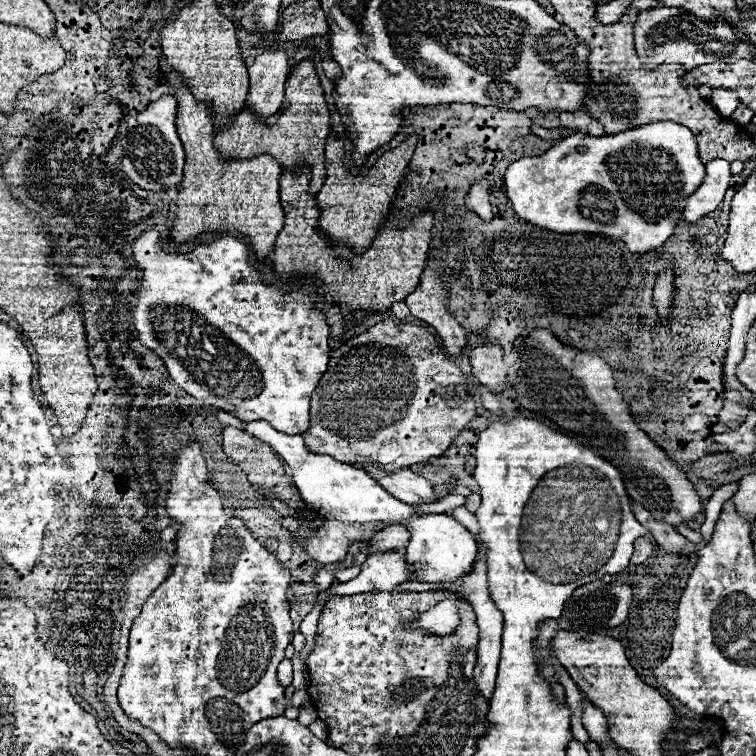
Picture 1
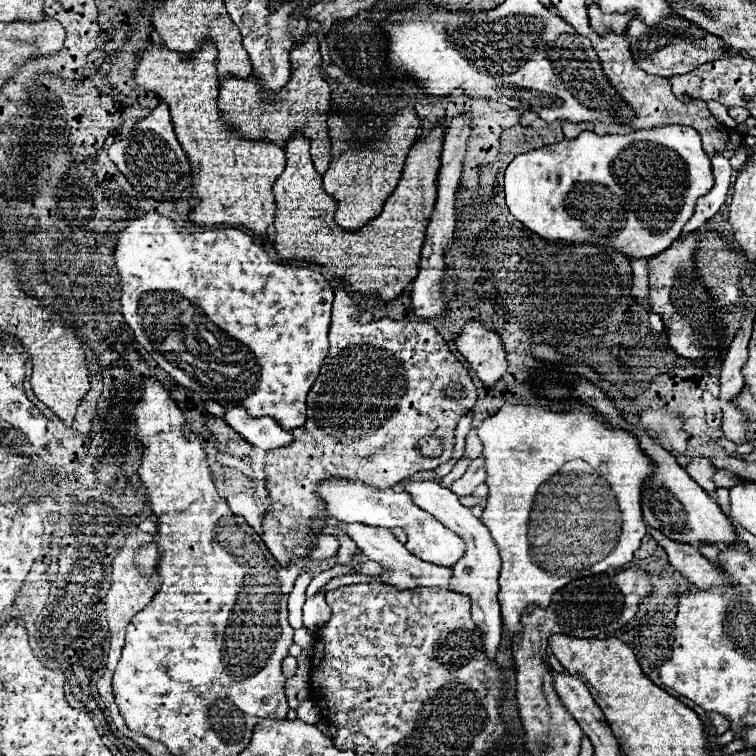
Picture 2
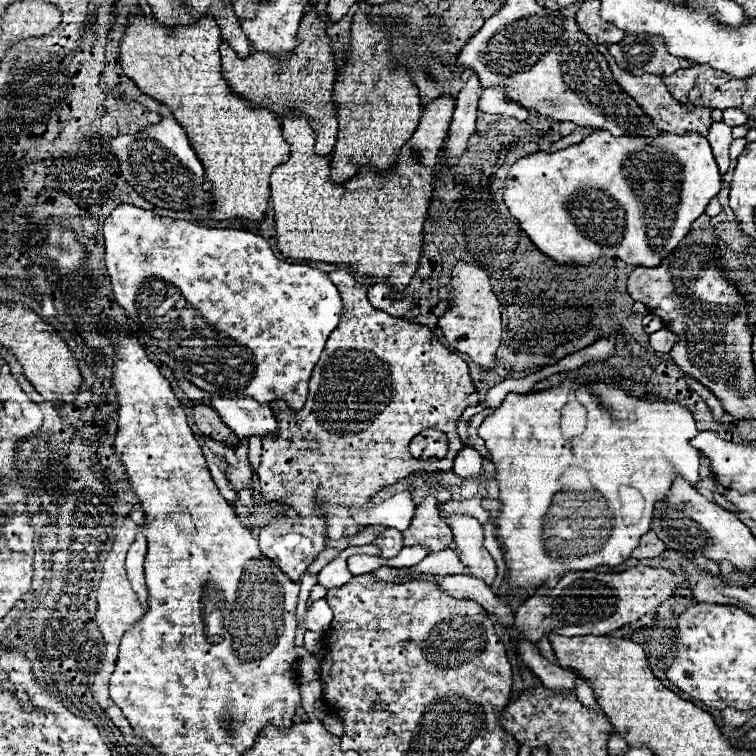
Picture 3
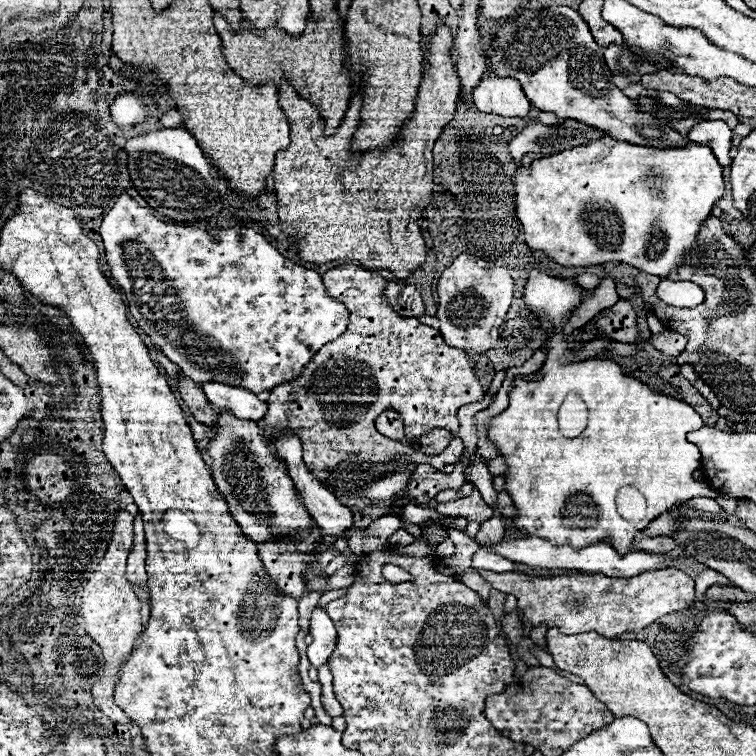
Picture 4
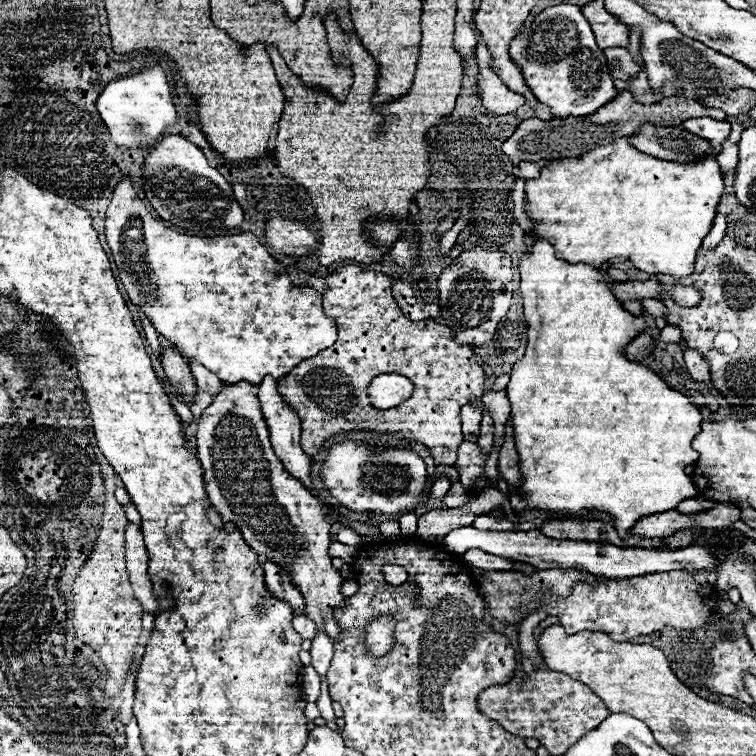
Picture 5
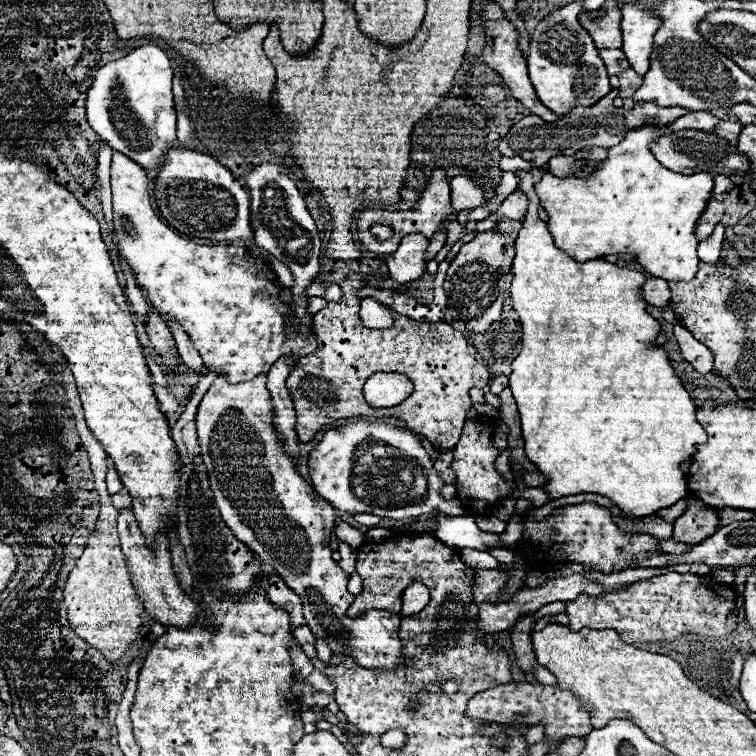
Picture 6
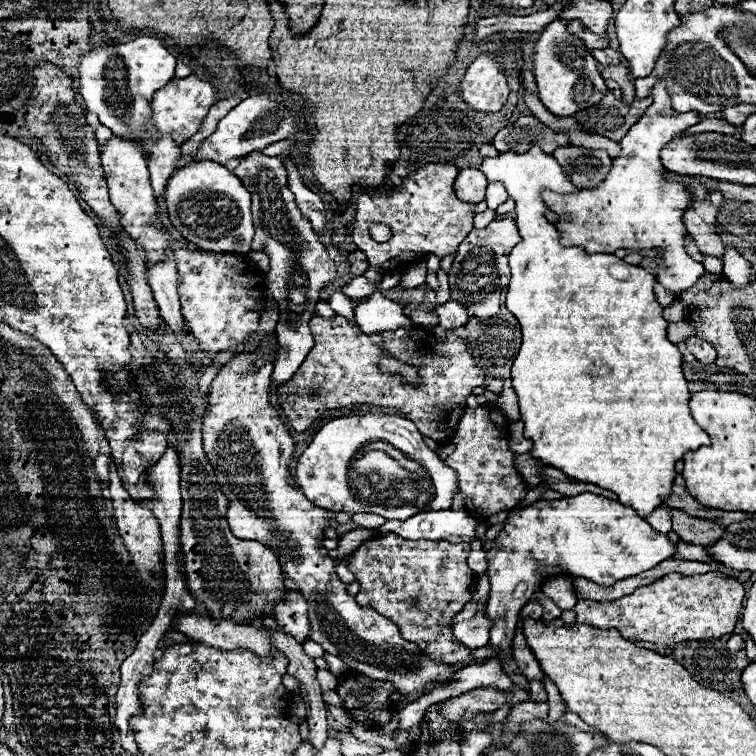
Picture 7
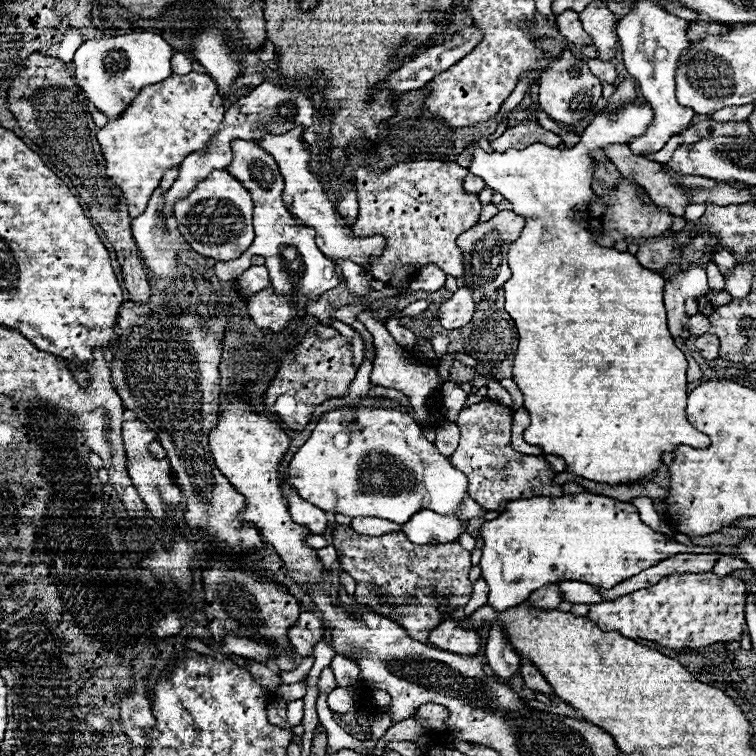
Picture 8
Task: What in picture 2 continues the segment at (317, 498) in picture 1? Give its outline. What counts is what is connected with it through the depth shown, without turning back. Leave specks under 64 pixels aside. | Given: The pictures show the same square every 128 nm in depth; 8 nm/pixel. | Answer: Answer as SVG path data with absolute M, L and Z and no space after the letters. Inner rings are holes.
M230 408L226 410L224 420L250 444L262 450L274 450L280 446L290 446L292 444L292 434L282 430L272 418L260 416L260 418L250 418L244 408ZM334 476L328 480L320 480L320 484L316 486L316 496L324 502L326 516L338 522L404 528L408 534L405 547L414 556L420 556L420 560L452 568L464 556L464 540L456 536L456 532L446 528L442 522L438 522L432 514L412 504L406 492L394 492L392 488L372 488L362 480Z

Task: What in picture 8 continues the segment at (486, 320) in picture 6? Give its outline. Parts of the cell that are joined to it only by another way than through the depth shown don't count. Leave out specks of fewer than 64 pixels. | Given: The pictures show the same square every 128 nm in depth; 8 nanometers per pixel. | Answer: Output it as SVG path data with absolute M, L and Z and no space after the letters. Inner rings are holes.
M504 210L504 212L498 212L492 220L472 226L468 232L464 232L456 240L456 244L462 250L462 260L466 266L464 278L470 284L470 288L474 290L474 296L478 300L488 300L490 304L494 304L496 292L504 286L504 280L508 280L508 276L510 276L508 246L512 244L512 240L518 240L522 228L524 228L524 218L516 216L510 210Z

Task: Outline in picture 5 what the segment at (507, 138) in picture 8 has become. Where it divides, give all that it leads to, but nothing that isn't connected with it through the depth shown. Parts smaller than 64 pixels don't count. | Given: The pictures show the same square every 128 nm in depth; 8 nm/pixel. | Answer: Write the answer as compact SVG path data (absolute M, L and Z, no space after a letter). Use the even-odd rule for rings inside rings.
M622 90L610 104L606 104L604 108L600 108L592 116L580 116L580 118L568 116L564 120L554 118L550 122L544 122L544 120L538 120L538 118L528 118L528 120L518 124L516 132L502 144L502 150L510 156L512 162L518 160L518 162L514 162L514 166L518 166L524 160L536 162L536 160L580 156L580 154L592 150L592 148L610 144L616 138L634 134L644 122L652 122L656 126L678 126L684 120L702 118L702 116L726 120L726 114L722 110L704 108L696 100L688 100L688 98L682 98L682 96L670 96L670 98L664 98L664 100L656 102L656 104L640 104L640 102L634 100L634 96L628 90Z

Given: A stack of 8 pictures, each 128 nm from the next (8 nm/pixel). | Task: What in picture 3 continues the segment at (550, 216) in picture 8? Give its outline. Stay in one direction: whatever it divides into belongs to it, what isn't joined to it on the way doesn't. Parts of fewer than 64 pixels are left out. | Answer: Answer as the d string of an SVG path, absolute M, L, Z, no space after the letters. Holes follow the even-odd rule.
M562 382L552 390L508 394L502 406L498 406L492 416L486 416L478 428L478 436L486 442L490 460L496 464L496 480L500 486L498 500L502 504L494 518L496 540L500 542L508 568L508 592L518 596L518 602L524 602L542 588L548 592L568 572L622 564L650 530L654 502L668 494L672 478L680 472L688 482L698 482L700 452L690 446L690 438L696 436L698 430L686 408L670 402L638 400L610 384L594 384L590 388L574 384L576 400L588 410L588 422L584 434L566 440L560 434L560 410L562 398L568 398L568 390L572 390L572 382ZM622 486L638 490L644 498L644 512L636 524L626 524L620 514ZM592 488L598 490L602 498L592 498Z

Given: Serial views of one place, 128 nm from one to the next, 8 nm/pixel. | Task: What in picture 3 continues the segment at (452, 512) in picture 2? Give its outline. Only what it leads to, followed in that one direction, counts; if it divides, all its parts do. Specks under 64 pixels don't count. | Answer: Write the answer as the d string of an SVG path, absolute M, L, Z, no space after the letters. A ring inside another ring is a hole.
M440 508L438 514L448 518L448 526L456 542L456 554L464 568L470 572L470 576L476 576L492 586L496 578L496 562L484 548L484 526L466 514L452 514Z

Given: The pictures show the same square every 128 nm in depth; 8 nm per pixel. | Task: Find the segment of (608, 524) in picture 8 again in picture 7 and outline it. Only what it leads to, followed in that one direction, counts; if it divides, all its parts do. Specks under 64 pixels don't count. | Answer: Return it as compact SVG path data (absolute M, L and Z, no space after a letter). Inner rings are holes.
M586 492L562 500L538 500L528 508L514 510L494 546L488 550L490 564L486 574L492 590L486 612L496 620L490 632L490 644L498 654L508 654L520 608L548 576L574 574L600 586L612 586L614 582L650 570L672 556L674 544L666 534L656 532L634 508L604 496Z

